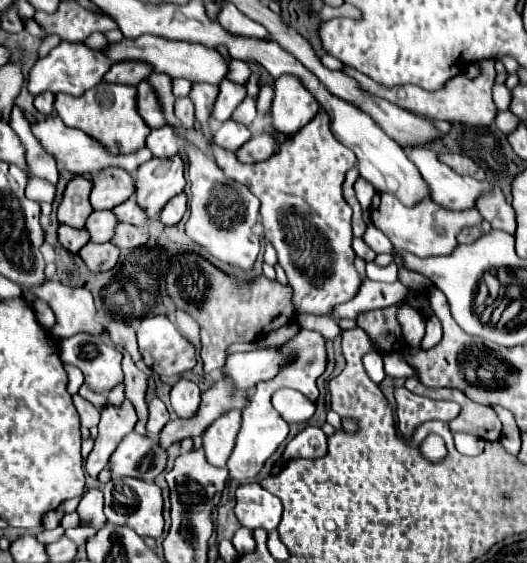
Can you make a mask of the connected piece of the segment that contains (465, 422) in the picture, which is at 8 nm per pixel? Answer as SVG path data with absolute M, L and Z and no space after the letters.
M411 377L405 381L405 387L415 395L425 395L431 399L447 399L461 405L461 413L455 419L455 433L469 433L477 435L485 441L497 441L501 437L501 421L497 413L491 407L481 407L473 401L467 401L465 395L459 395L459 391L447 391L447 389L427 389L421 387L421 383Z

